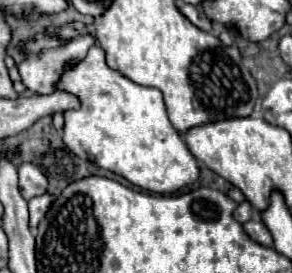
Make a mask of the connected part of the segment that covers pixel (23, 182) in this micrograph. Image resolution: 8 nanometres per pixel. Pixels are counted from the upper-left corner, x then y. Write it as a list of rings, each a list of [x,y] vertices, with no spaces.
[[[22,164],[18,168],[18,174],[20,174],[20,194],[24,200],[42,196],[48,190],[48,178],[34,164]]]

